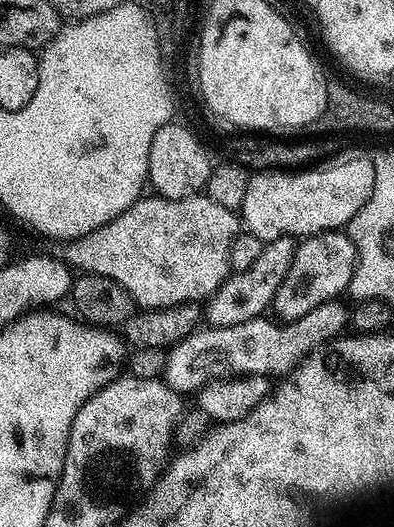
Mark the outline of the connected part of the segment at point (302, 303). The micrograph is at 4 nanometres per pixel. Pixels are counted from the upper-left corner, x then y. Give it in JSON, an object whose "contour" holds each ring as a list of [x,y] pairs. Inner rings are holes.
{"contour":[[[325,230],[300,239],[291,268],[287,268],[287,276],[283,276],[279,292],[275,292],[272,309],[276,317],[290,322],[299,316],[307,316],[307,312],[311,312],[311,308],[319,308],[319,304],[340,299],[348,291],[356,267],[357,249],[348,233]]]}

